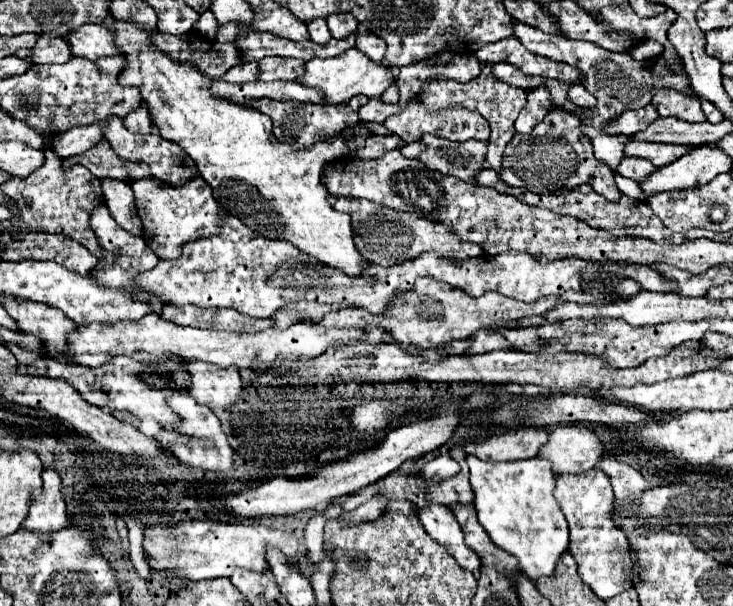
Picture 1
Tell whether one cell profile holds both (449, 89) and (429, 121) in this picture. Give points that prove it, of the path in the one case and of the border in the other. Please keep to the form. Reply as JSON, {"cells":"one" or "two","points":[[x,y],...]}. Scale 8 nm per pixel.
{"cells":"two","points":[[419,97],[423,106],[428,111],[439,111],[448,107],[463,107],[482,114],[487,119],[487,122],[489,122],[491,129],[488,143]]}

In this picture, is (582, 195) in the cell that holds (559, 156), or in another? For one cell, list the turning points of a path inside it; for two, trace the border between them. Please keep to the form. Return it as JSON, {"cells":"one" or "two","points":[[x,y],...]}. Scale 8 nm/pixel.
{"cells":"two","points":[[559,191],[573,189],[582,183],[587,183],[597,191],[597,194],[601,194],[601,196],[604,196],[611,202],[616,202],[622,195]]}

